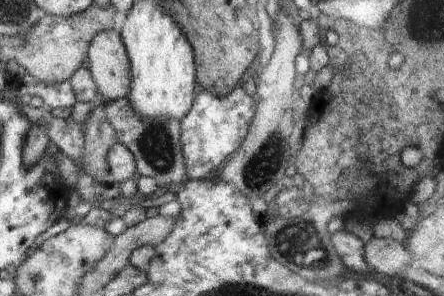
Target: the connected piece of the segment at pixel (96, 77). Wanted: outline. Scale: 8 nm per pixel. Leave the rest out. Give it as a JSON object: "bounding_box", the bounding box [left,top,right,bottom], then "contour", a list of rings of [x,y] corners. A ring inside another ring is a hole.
{"bounding_box":[87,27,130,101],"contour":[[[113,27],[96,34],[87,54],[87,69],[98,93],[108,101],[125,98],[130,89],[130,66],[119,31]]]}

